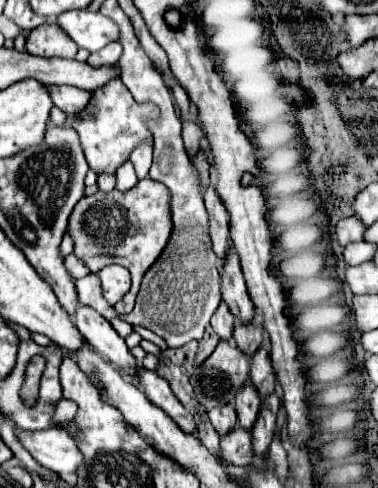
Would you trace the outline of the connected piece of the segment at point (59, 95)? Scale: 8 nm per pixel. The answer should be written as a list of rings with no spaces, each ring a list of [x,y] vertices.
[[[50,86],[50,94],[52,94],[52,100],[54,104],[66,114],[78,114],[82,112],[90,100],[92,100],[92,92],[88,90],[80,90],[80,88],[74,88],[74,86]]]

